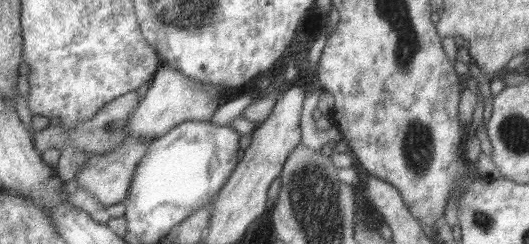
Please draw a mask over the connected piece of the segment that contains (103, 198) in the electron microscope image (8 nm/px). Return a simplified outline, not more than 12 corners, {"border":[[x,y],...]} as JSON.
{"border":[[155,139],[91,153],[77,182],[108,207],[127,202]]}

